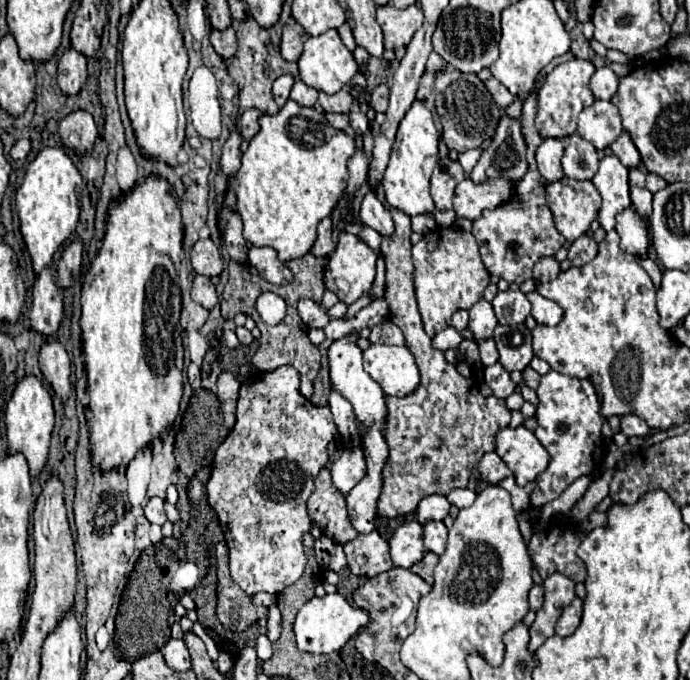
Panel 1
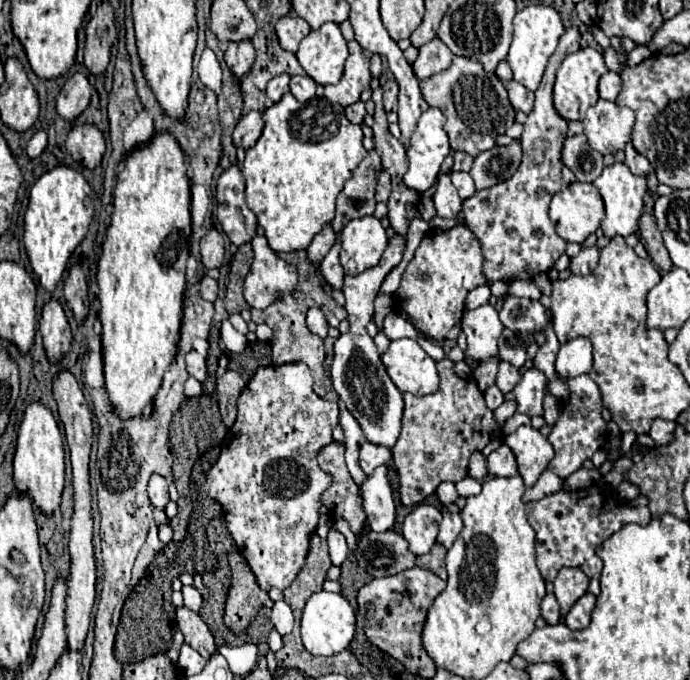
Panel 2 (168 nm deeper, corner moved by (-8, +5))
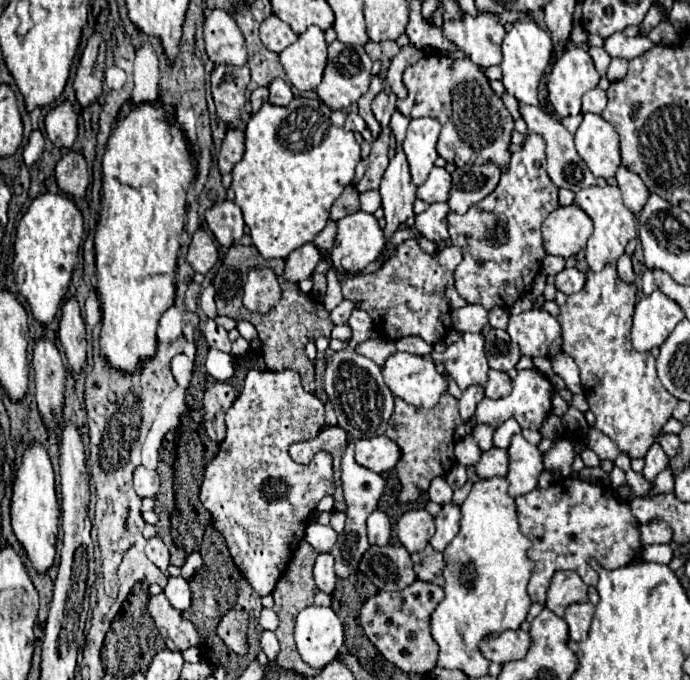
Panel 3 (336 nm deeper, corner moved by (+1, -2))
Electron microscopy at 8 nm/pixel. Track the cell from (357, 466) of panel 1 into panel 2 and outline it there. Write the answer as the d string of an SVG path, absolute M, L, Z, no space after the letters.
M364 443L360 447L360 467L366 475L370 475L378 465L384 465L392 459L392 453L386 449L386 447L380 447L380 445L374 445L374 443Z

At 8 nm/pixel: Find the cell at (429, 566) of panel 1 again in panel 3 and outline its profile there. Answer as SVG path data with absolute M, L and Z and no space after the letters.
M427 546L421 552L411 554L411 558L413 558L415 572L417 572L417 578L419 580L431 582L431 584L437 584L437 586L443 586L445 584L445 580L443 580L445 560L443 560L443 554L441 552L437 552L431 546Z

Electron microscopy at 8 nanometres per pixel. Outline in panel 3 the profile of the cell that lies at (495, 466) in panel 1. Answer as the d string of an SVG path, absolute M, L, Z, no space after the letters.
M491 448L481 454L481 460L475 464L475 472L479 478L493 478L493 476L505 476L507 474L507 450L503 448Z

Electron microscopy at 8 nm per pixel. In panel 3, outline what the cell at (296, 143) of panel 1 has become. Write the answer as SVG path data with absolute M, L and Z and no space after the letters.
M299 94L289 106L273 106L265 102L257 114L251 114L245 130L245 154L231 174L235 204L241 208L253 244L263 258L287 258L295 248L313 242L325 228L333 202L341 196L343 188L351 184L355 166L361 160L357 140L353 132L343 128L343 124L343 112L331 110L321 100L309 100Z

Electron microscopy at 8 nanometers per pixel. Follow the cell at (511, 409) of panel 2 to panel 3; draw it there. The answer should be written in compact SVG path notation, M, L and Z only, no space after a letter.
M485 424L475 426L473 438L477 440L477 446L481 448L481 452L485 452L485 450L489 450L493 446L493 430L489 426L485 426Z

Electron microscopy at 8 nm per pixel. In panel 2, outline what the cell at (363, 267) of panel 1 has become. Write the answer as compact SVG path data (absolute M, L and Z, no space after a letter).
M376 217L352 219L342 229L342 253L340 263L346 267L350 259L356 261L358 273L378 265L384 249L388 245L386 231Z

